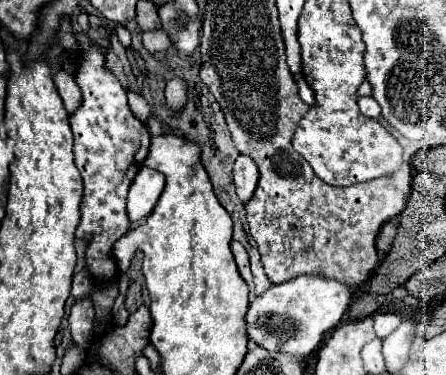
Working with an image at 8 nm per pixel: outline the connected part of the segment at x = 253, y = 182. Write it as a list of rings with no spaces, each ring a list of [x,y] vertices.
[[[240,155],[234,163],[234,185],[236,185],[236,195],[240,197],[242,203],[248,203],[252,199],[256,187],[258,187],[258,167],[252,163],[250,157]]]

